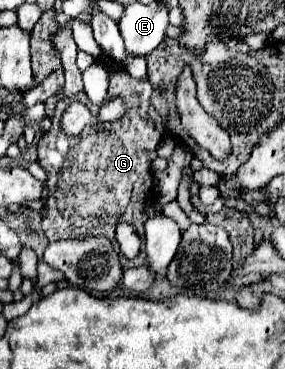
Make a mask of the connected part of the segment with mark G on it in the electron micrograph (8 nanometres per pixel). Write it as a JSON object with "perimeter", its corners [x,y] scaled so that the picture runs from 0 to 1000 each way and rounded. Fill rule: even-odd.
{"perimeter":[[[396,190],[386,192],[379,268],[421,260],[449,274],[449,301],[421,328],[323,339],[302,344],[274,371],[228,377],[207,328],[253,274],[225,266],[207,274],[225,279],[200,279],[193,290],[175,355],[151,363],[130,393],[133,436],[165,466],[158,501],[168,507],[168,556],[147,572],[147,626],[161,631],[175,659],[211,648],[302,642],[379,642],[386,653],[400,653],[400,621],[428,599],[470,610],[491,642],[509,640],[512,583],[498,577],[491,545],[498,534],[519,534],[533,512],[533,496],[519,496],[505,474],[533,469],[512,409],[554,398],[554,382],[568,382],[561,360],[582,360],[582,344],[547,295],[533,290],[530,257],[547,236],[519,222],[523,211],[484,217],[456,209],[446,195],[400,195],[396,203],[389,195]],[[302,425],[309,436],[295,436]],[[302,442],[316,442],[316,458]],[[344,512],[365,512],[358,528],[379,534],[386,556],[344,556]],[[175,539],[196,545],[196,566],[175,566]]]}

